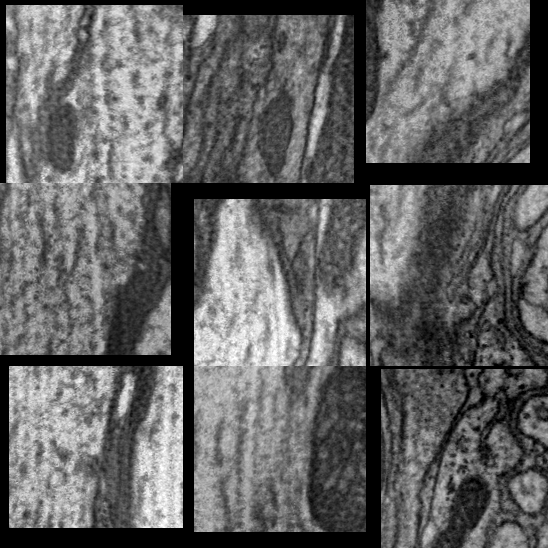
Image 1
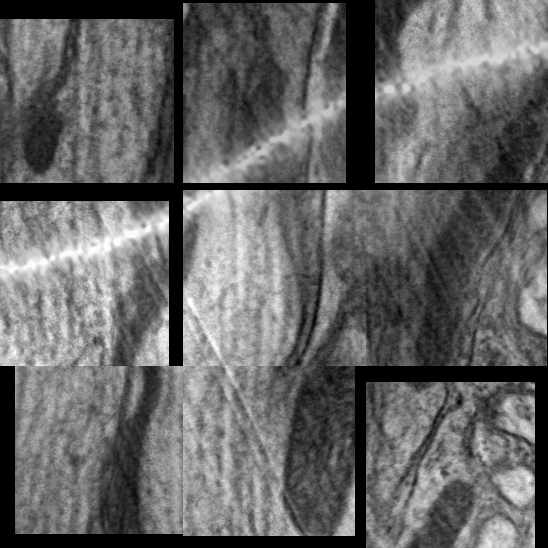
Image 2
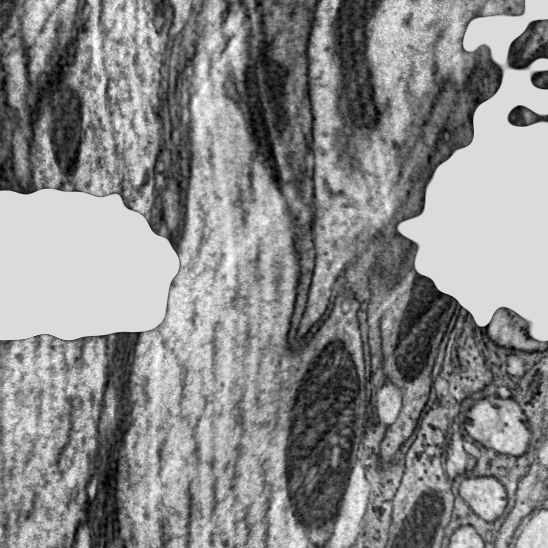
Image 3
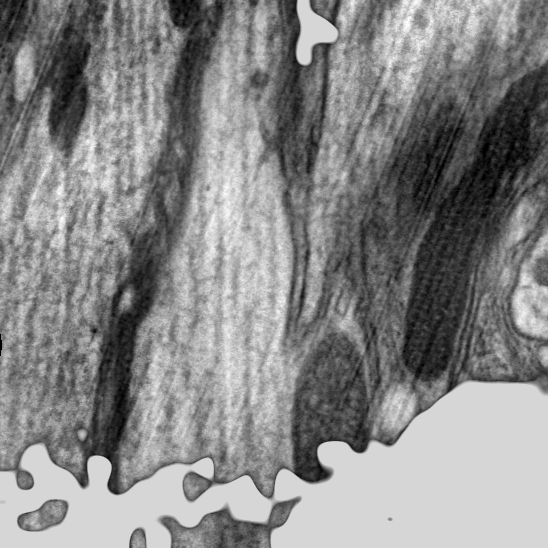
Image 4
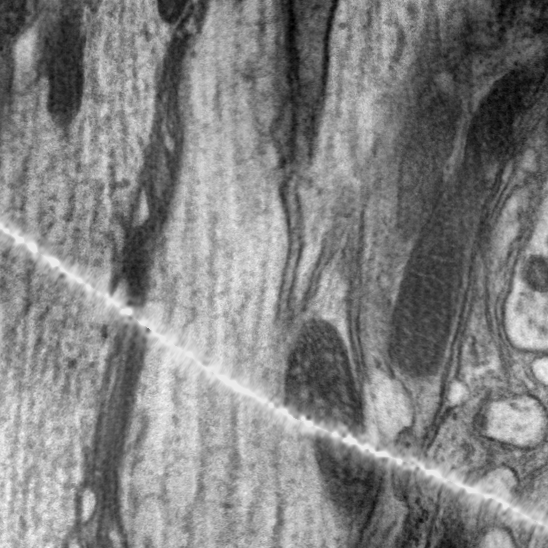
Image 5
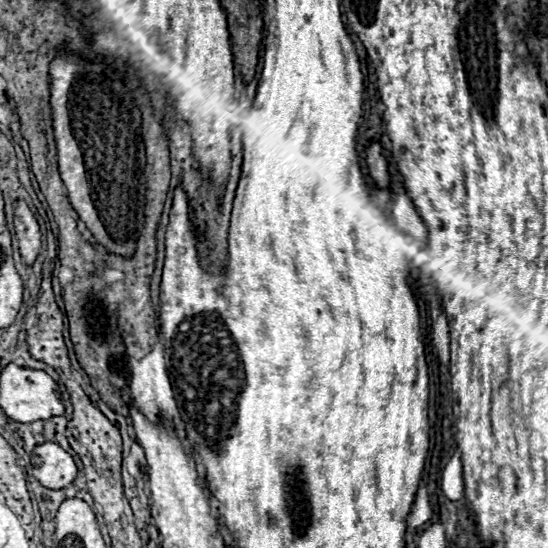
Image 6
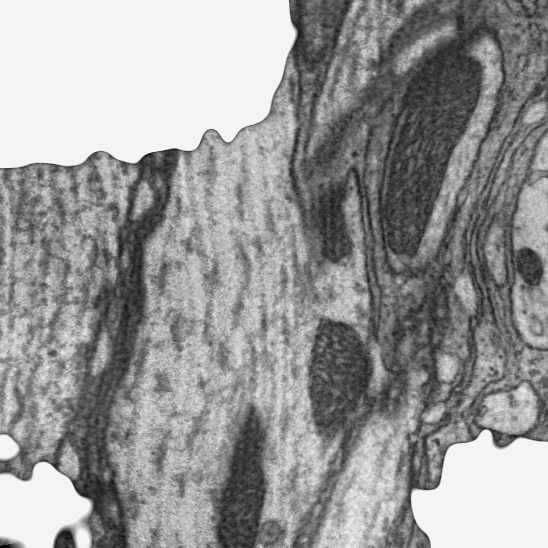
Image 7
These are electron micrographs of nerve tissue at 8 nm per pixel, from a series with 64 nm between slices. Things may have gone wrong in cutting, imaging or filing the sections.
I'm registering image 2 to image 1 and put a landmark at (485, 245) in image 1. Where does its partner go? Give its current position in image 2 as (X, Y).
(501, 242)

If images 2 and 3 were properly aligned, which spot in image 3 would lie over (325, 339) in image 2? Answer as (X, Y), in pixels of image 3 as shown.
(314, 328)

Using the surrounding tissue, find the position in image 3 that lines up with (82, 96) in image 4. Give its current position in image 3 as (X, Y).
(76, 99)

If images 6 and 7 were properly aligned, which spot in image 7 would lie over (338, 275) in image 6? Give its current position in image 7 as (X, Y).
(216, 298)

